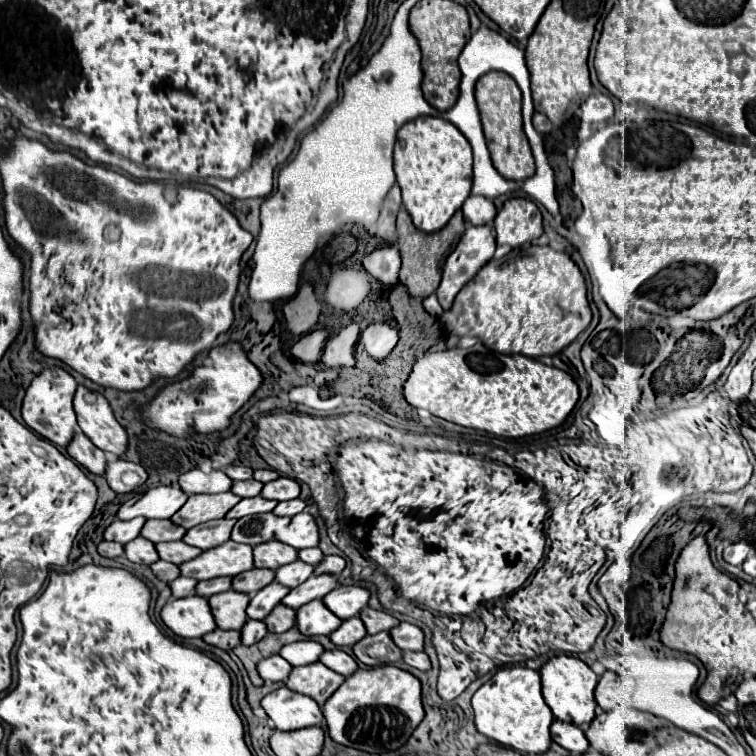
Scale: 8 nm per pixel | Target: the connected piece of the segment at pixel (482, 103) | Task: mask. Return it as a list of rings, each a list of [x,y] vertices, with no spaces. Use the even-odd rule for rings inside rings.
[[[488,72],[476,82],[476,102],[494,168],[508,180],[530,178],[534,174],[534,158],[522,130],[522,94],[518,84],[504,72]]]

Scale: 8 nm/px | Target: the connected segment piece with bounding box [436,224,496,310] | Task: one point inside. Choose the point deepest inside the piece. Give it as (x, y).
(477, 247)

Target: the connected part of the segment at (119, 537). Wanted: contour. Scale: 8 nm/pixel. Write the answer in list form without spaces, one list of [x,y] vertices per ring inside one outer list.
[[[134,518],[134,520],[114,520],[106,530],[104,530],[104,540],[114,540],[118,544],[128,544],[140,534],[140,528],[144,526],[144,518]]]

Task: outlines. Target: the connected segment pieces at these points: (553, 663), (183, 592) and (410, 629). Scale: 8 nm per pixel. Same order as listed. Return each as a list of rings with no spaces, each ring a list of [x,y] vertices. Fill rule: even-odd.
[[[554,656],[550,658],[542,670],[542,694],[546,704],[550,706],[554,718],[562,720],[562,722],[570,722],[570,724],[590,724],[594,720],[594,688],[596,688],[596,674],[578,658],[574,656]]]
[[[176,578],[172,580],[170,584],[170,592],[172,592],[172,598],[184,598],[184,596],[190,596],[194,586],[196,586],[196,580],[194,578]]]
[[[402,622],[396,628],[392,628],[390,636],[392,636],[392,640],[396,642],[396,646],[402,652],[406,652],[406,650],[420,652],[422,646],[424,646],[424,634],[422,634],[422,630],[418,626],[414,626],[414,624],[408,624],[408,622]]]

